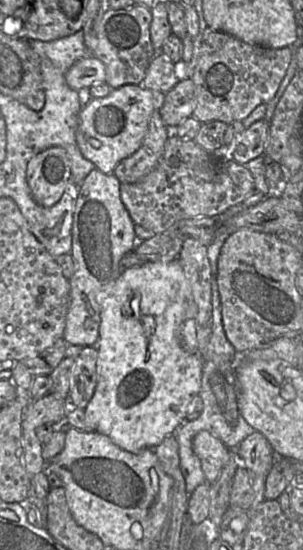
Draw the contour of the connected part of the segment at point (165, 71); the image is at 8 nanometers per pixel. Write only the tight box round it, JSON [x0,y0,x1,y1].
[140,52,179,93]

